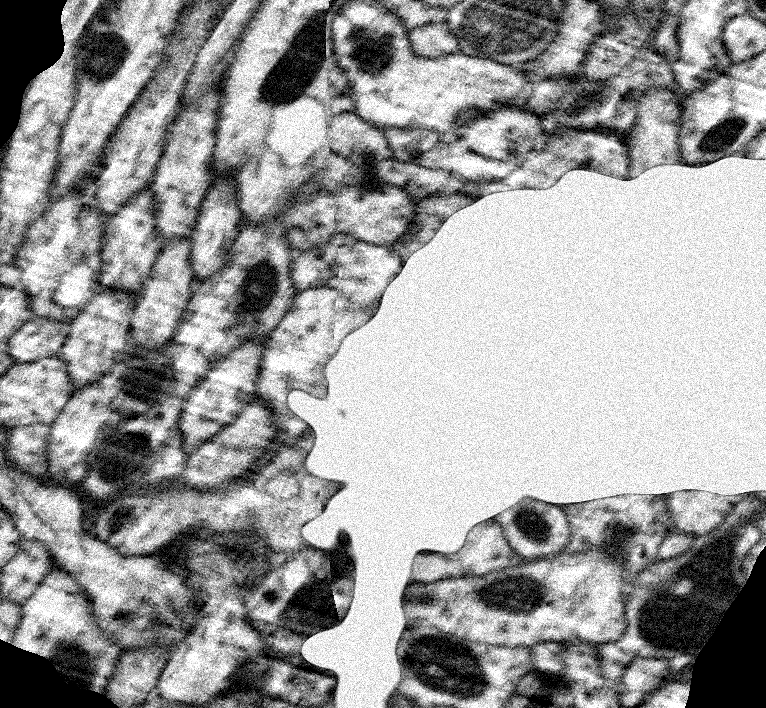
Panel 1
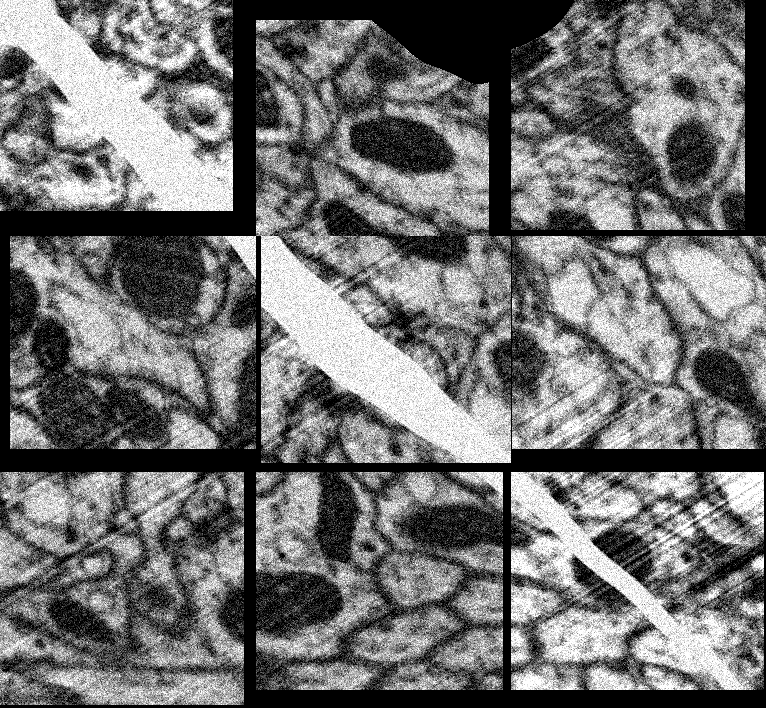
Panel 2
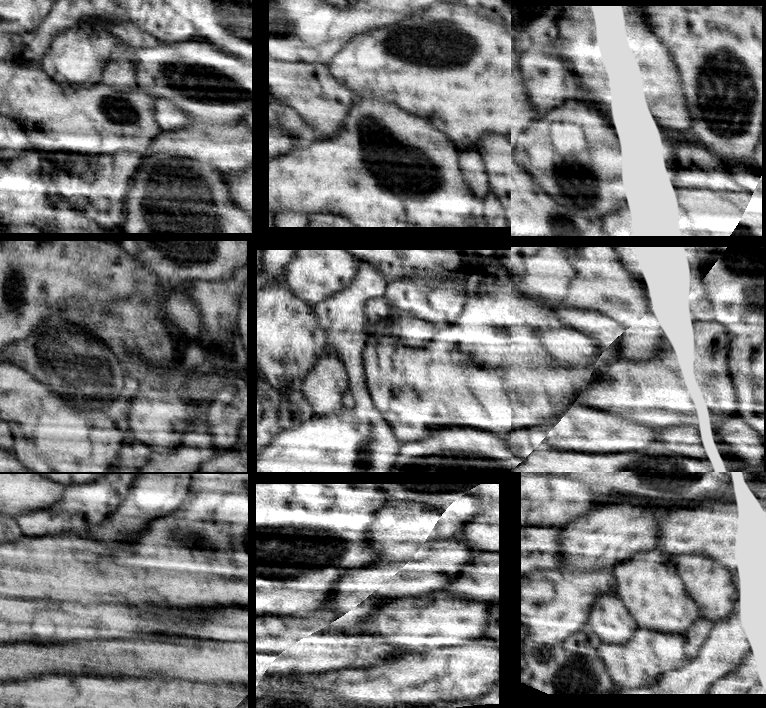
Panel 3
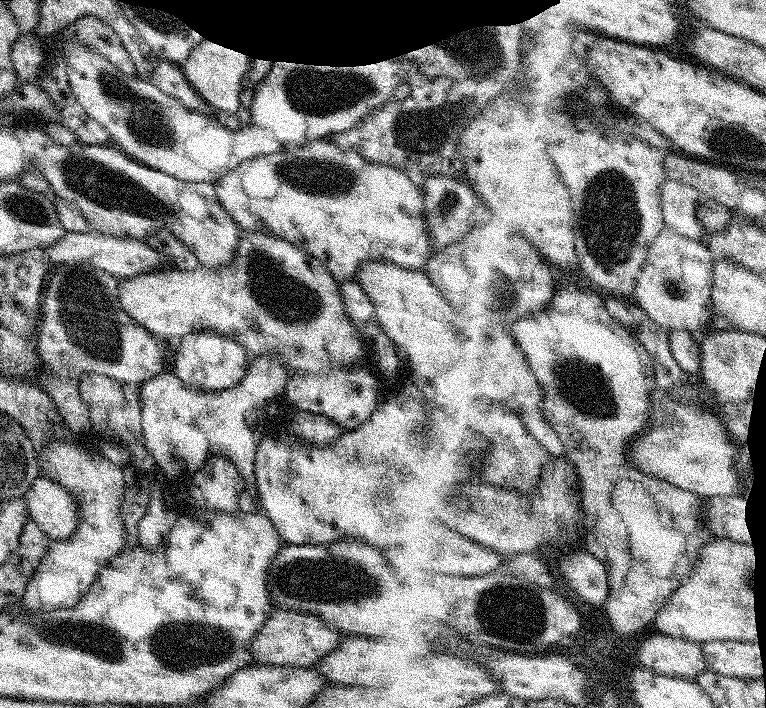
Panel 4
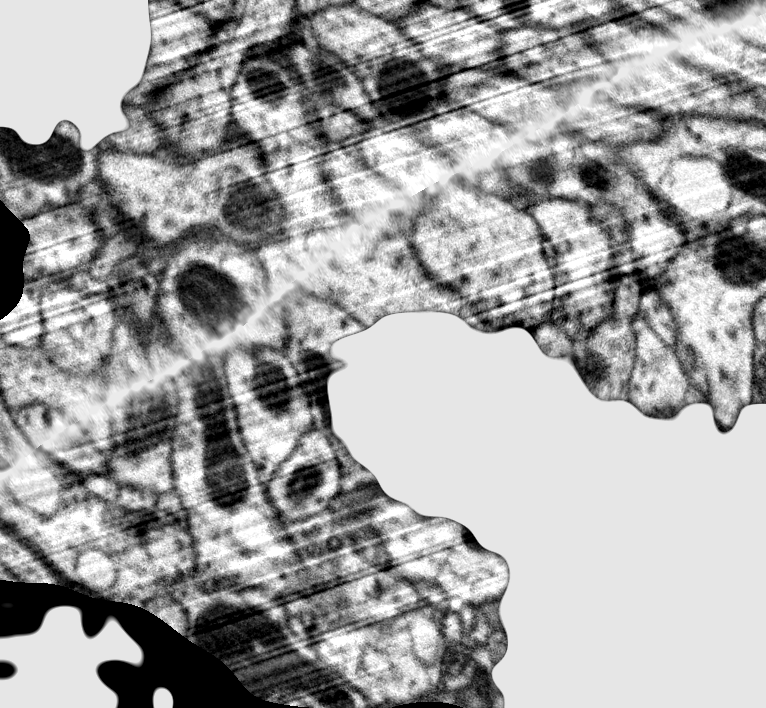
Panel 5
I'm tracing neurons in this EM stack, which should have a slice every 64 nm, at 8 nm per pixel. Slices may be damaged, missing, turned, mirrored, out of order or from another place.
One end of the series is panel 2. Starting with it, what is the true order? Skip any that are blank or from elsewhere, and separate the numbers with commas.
2, 3, 4, 1, 5

